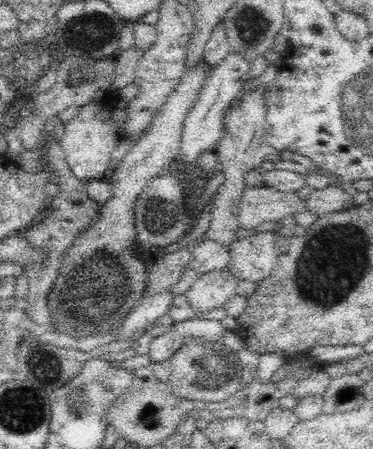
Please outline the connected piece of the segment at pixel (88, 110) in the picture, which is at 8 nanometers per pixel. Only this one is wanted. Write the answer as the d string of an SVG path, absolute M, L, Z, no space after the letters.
M89 101L68 123L61 135L60 147L65 155L67 166L75 178L83 183L100 180L107 176L111 153L117 148L121 139L119 128L114 123L105 123L98 117L101 106L107 106L107 101Z

